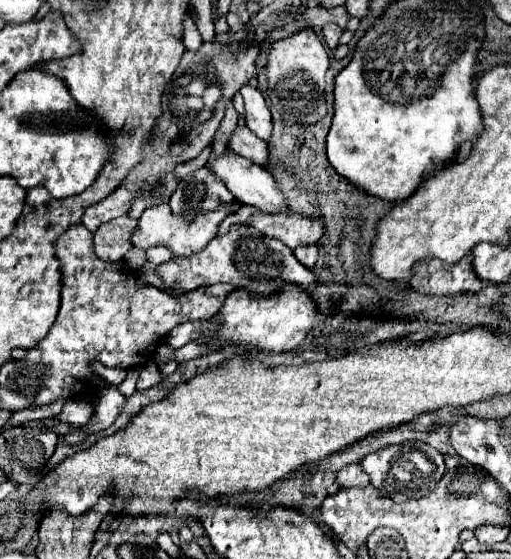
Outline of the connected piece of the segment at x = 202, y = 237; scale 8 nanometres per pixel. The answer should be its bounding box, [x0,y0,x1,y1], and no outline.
[132,203,240,257]

